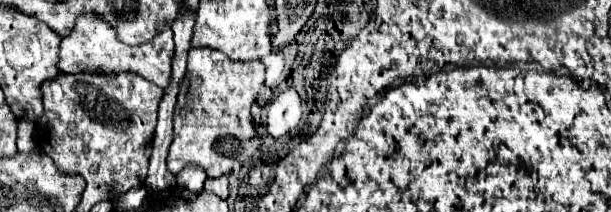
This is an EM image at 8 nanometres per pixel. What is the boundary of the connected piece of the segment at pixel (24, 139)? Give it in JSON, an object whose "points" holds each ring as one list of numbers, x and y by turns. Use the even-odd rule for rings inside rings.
{"points":[[19,120,17,146,19,146,19,152,31,152,35,148,35,122]]}

